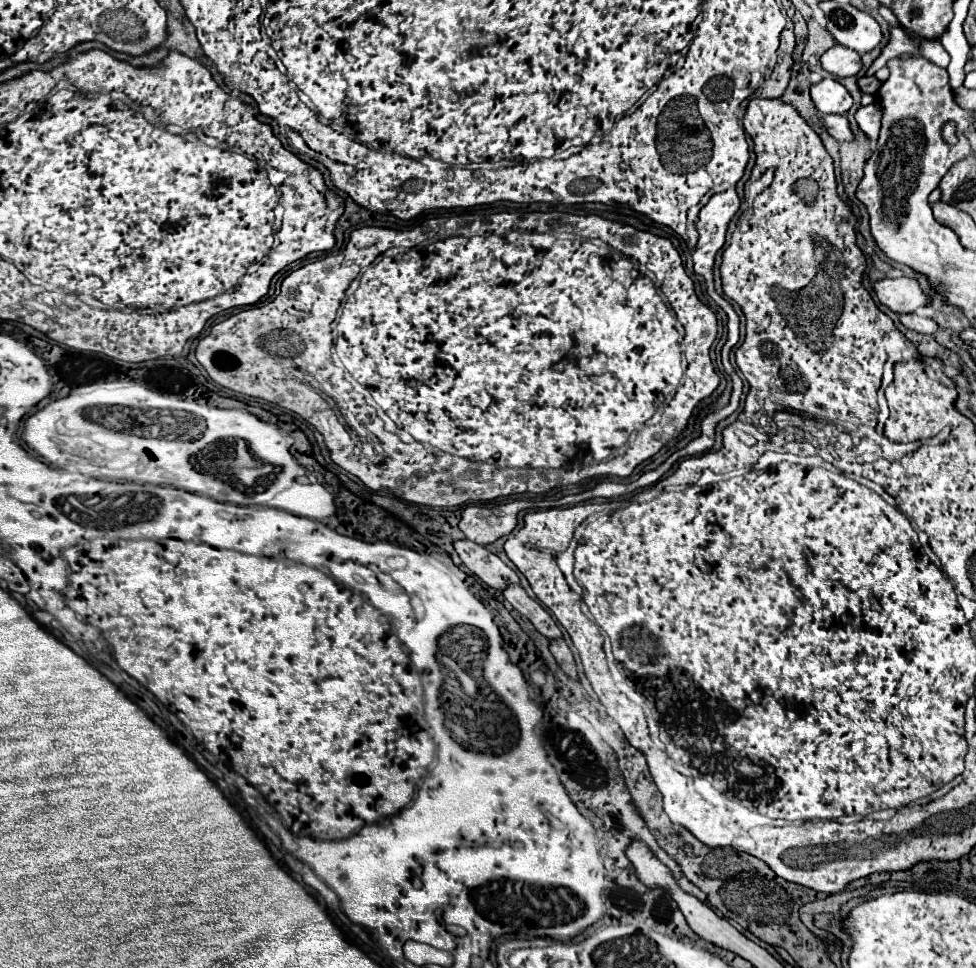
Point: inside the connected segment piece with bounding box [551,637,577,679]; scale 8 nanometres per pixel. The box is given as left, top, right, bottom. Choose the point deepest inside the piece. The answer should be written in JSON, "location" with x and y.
{"location":[561,652]}

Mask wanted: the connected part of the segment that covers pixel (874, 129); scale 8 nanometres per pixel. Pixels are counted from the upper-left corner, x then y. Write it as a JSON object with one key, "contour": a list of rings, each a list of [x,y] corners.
{"contour":[[[875,101],[867,107],[859,107],[855,113],[859,129],[869,137],[869,141],[877,141],[881,127],[881,105]]]}

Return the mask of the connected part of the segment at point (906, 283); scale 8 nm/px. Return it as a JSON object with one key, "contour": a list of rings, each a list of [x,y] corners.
{"contour":[[[909,277],[879,279],[873,283],[873,291],[877,293],[879,301],[895,313],[913,313],[929,301],[919,283]]]}

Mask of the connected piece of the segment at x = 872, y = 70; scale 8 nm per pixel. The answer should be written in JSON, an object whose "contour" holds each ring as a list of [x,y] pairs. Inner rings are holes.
{"contour":[[[891,27],[891,39],[889,43],[883,47],[881,55],[873,61],[873,65],[867,69],[867,75],[875,75],[881,67],[887,65],[889,59],[893,57],[901,57],[901,55],[917,55],[919,47],[913,43],[913,35],[909,35],[903,27]]]}

